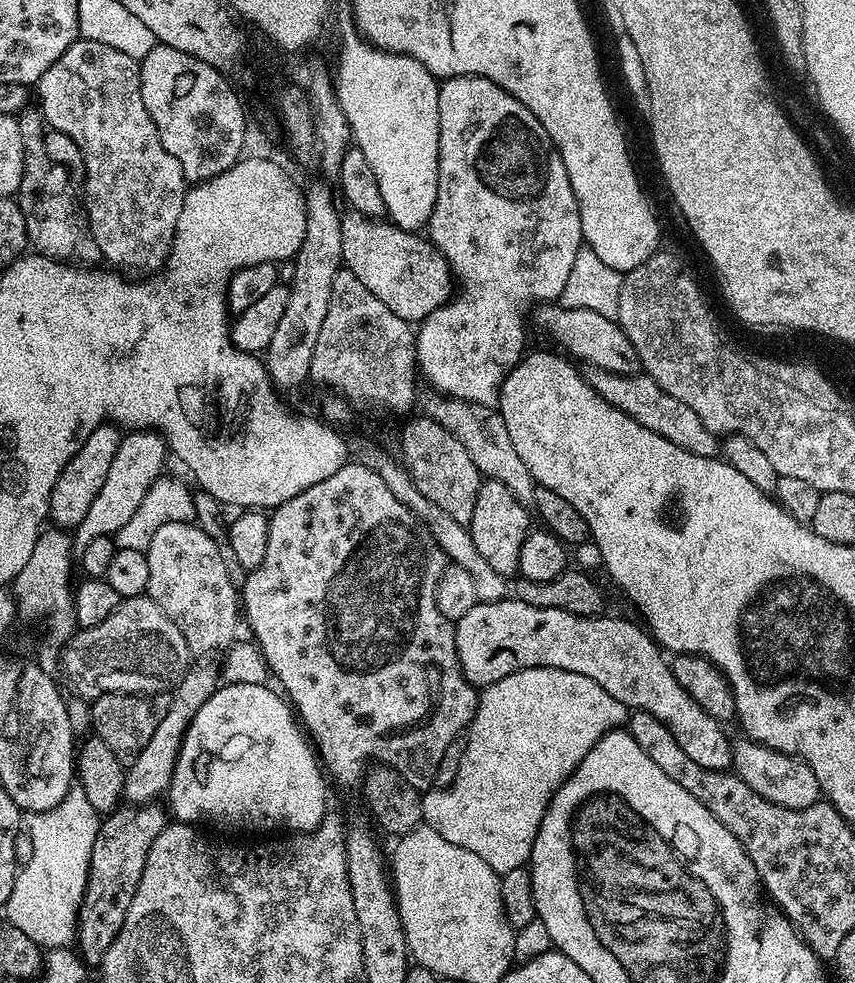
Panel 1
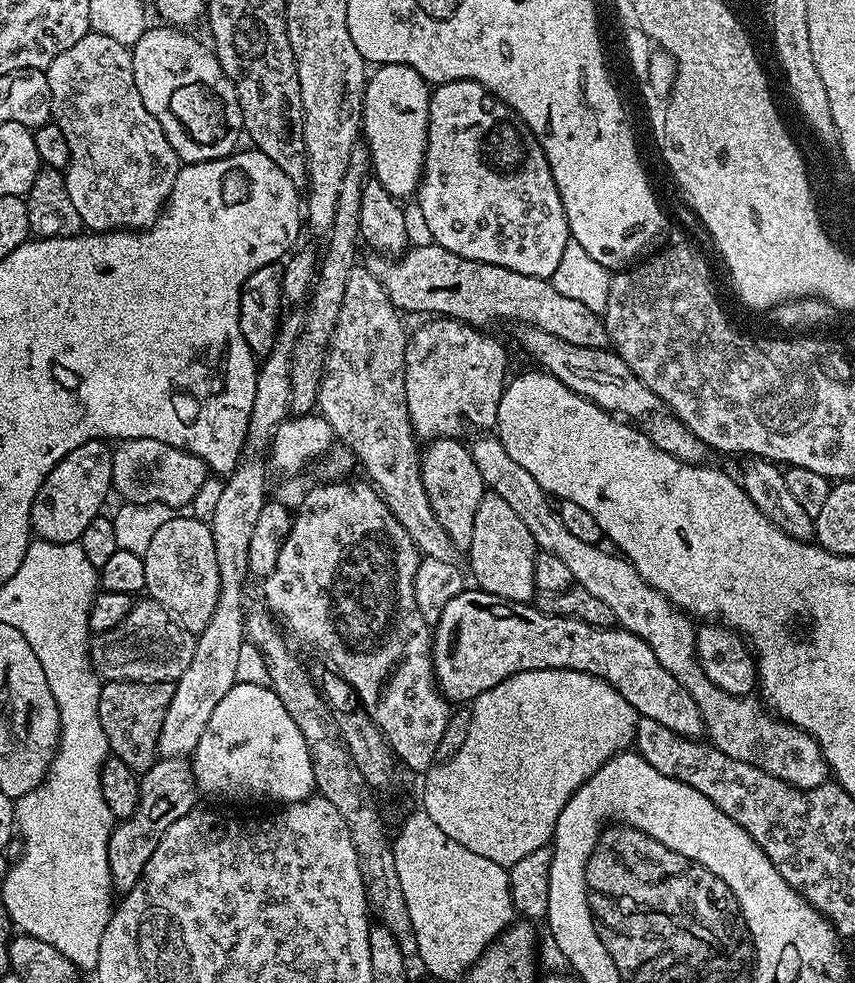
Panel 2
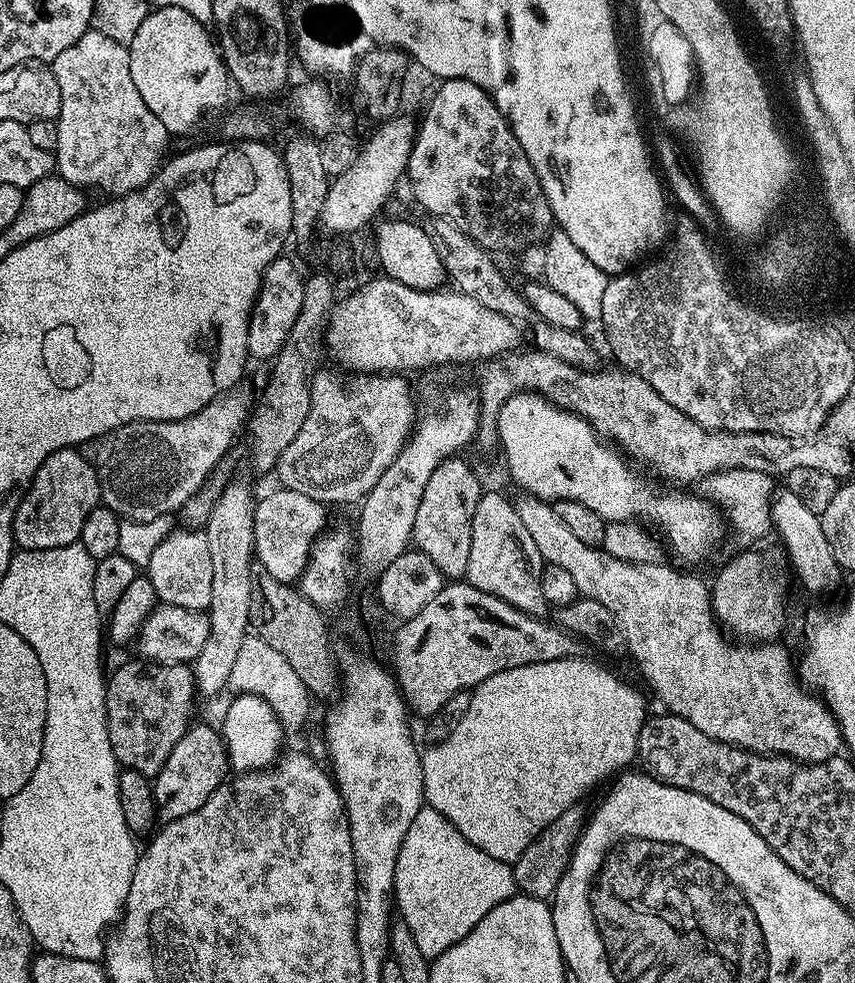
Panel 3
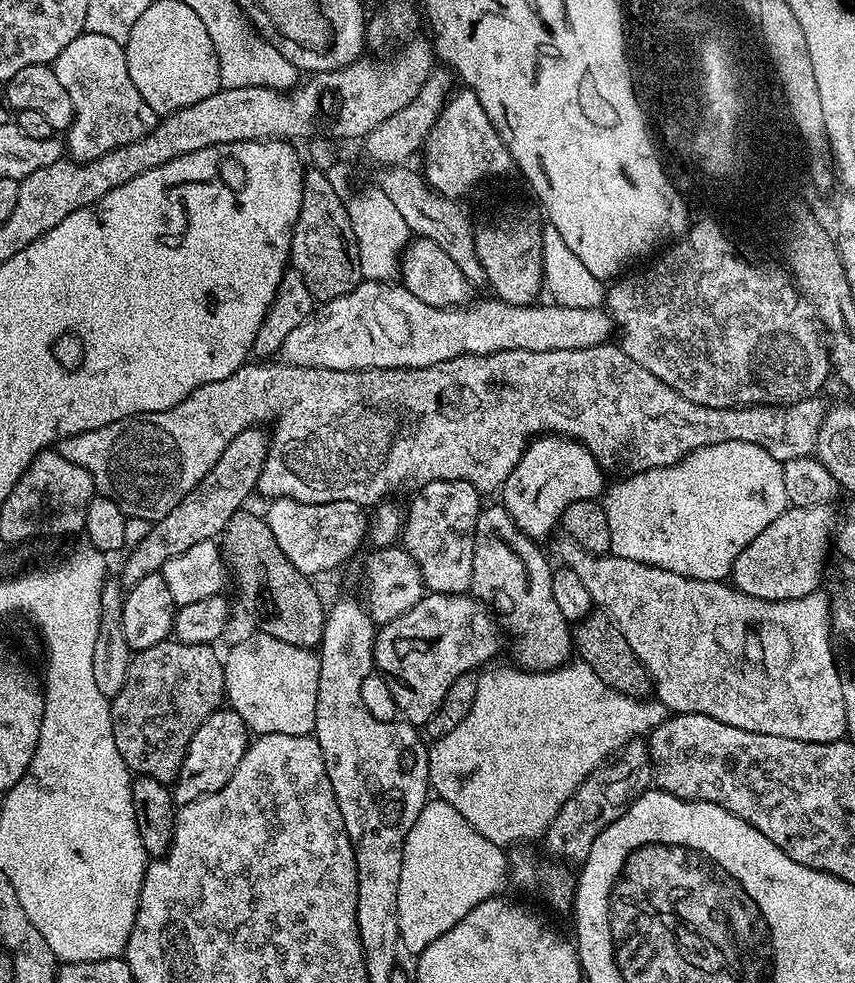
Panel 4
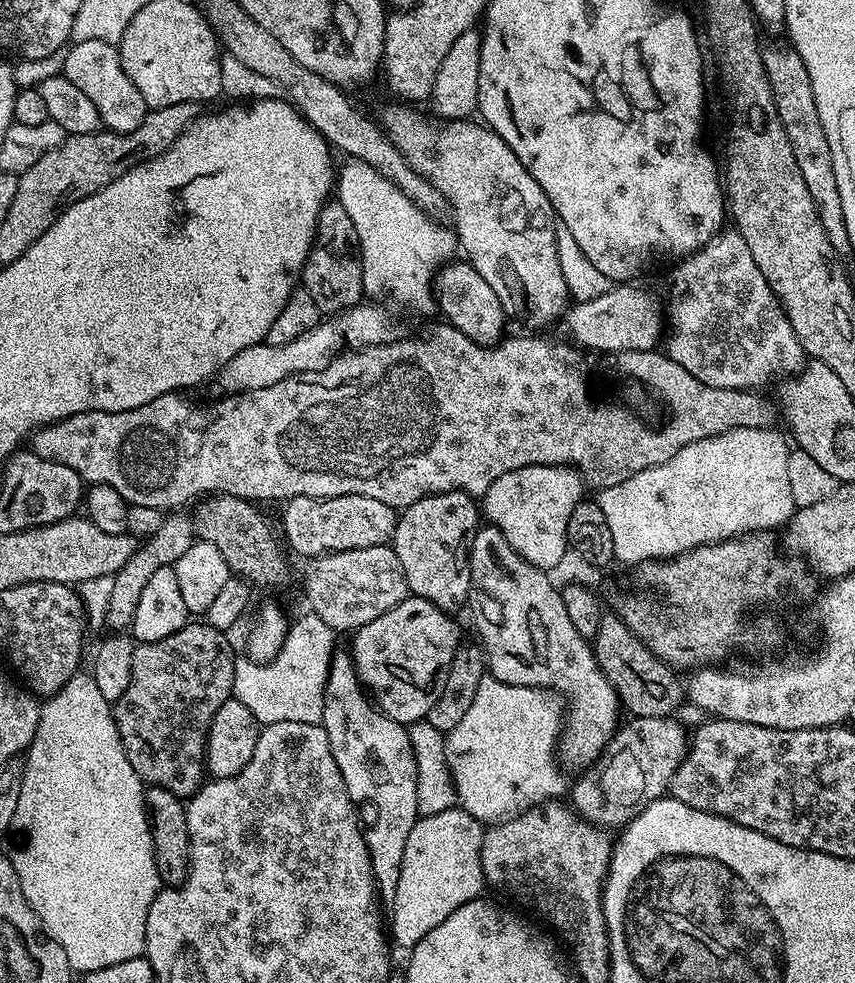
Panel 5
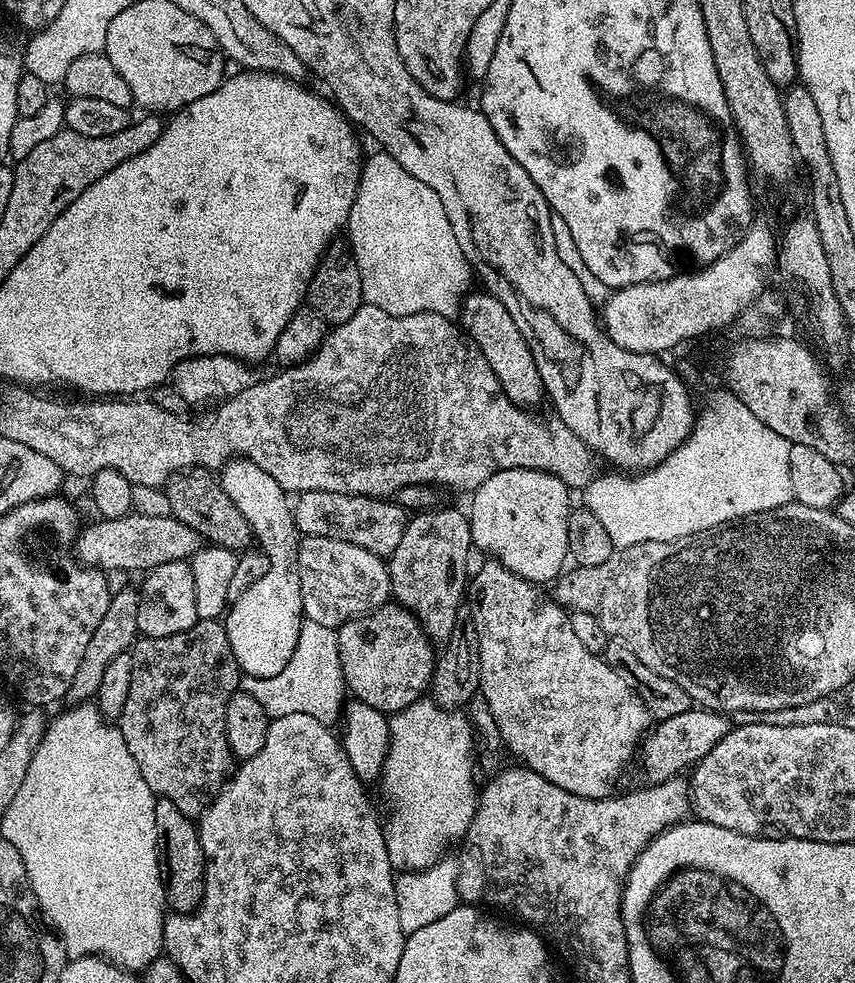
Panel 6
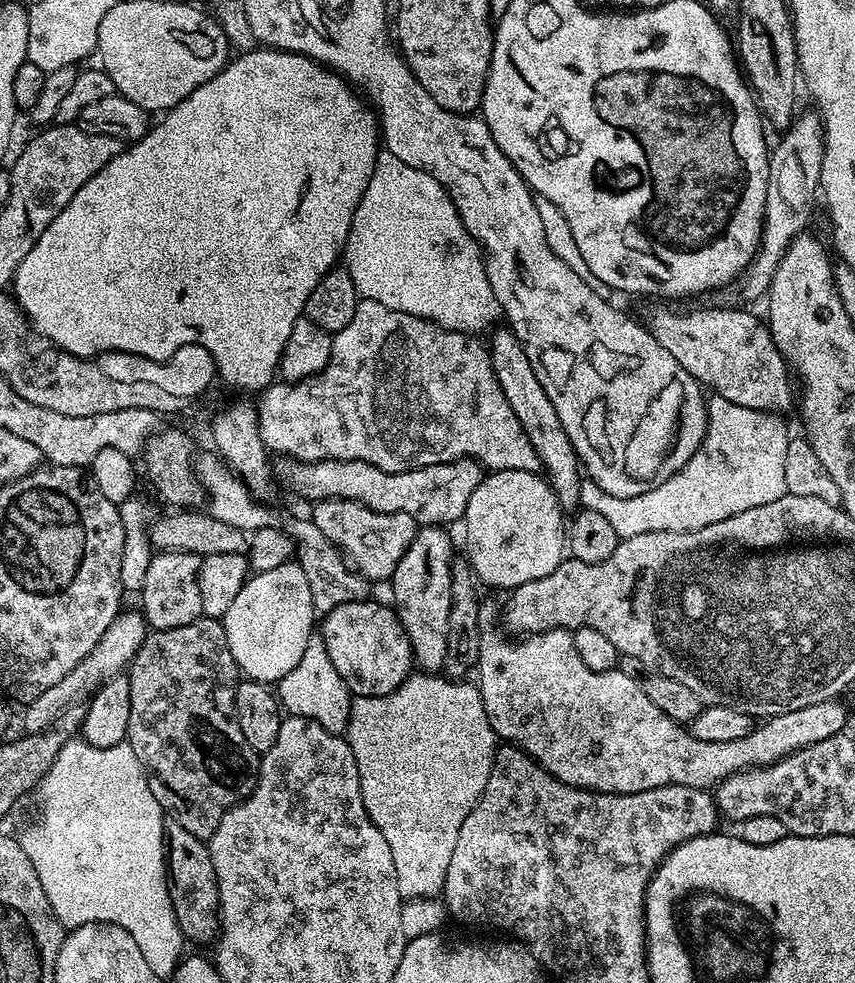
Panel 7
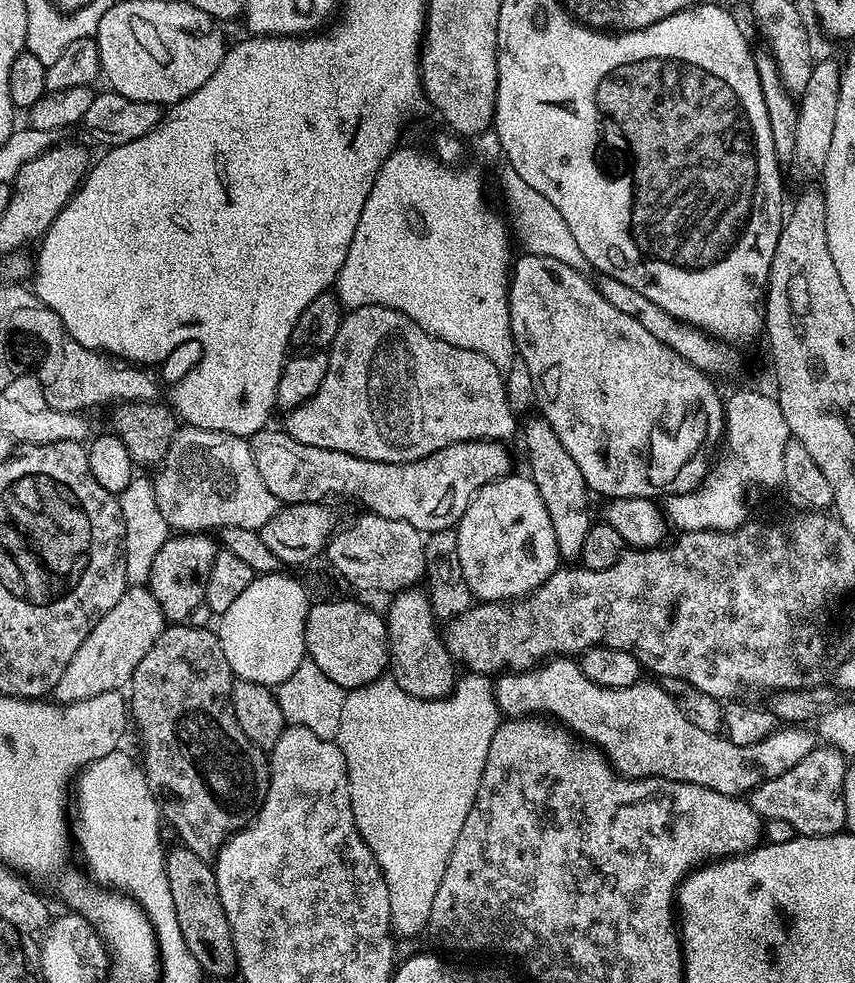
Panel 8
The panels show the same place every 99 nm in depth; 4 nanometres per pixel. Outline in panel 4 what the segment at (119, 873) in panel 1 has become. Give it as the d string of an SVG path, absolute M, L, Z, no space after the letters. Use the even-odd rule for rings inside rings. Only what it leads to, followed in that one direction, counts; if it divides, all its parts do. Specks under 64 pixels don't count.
M221 706L210 713L206 722L194 730L194 738L190 738L190 746L184 755L180 767L180 777L174 782L174 799L177 805L189 804L200 796L214 794L234 778L234 770L238 770L238 762L246 754L250 743L250 733L246 722L238 713L227 706Z

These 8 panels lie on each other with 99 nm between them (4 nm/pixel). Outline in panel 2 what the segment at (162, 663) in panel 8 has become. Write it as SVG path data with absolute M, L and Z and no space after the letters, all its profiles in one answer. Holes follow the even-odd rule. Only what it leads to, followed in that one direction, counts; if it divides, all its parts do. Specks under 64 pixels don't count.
M109 680L101 687L98 718L102 722L102 730L106 730L108 751L126 762L132 772L143 774L156 763L162 718L166 718L166 710L170 710L170 698L174 698L175 689L175 683L139 684L125 680Z

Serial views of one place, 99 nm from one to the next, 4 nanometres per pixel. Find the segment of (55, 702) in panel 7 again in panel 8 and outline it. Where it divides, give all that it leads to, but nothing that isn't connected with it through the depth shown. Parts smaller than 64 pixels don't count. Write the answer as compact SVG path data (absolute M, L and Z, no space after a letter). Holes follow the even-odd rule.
M129 586L125 588L122 598L102 614L102 618L86 634L86 642L78 646L70 666L66 666L62 678L58 678L54 696L61 704L73 704L98 694L118 692L127 689L132 683L132 675L142 662L146 650L154 646L158 634L166 626L166 621L154 594L147 586Z

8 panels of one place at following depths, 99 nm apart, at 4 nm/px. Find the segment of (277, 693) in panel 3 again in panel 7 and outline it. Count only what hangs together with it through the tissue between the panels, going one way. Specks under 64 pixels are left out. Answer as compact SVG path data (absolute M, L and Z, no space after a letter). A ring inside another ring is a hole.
M319 634L312 635L310 642L306 642L306 654L302 654L298 666L278 681L278 699L281 709L289 716L310 718L327 732L340 734L347 729L354 697L348 690L348 684L342 682L338 670L334 670L334 662L330 662Z

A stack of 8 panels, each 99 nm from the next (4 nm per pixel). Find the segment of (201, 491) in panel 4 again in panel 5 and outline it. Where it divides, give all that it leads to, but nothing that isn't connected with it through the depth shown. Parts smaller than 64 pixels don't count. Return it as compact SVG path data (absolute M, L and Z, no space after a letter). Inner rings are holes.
M176 510L165 515L162 526L158 526L153 536L147 537L137 547L135 554L118 570L114 576L114 587L110 595L109 605L106 606L104 624L112 630L128 630L132 627L134 610L138 610L138 602L142 599L142 589L150 583L150 577L158 570L175 566L178 558L190 550L190 546L197 539L196 525L187 511Z

